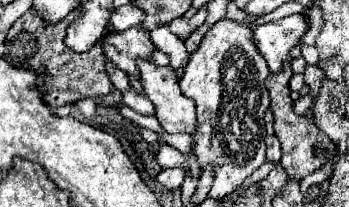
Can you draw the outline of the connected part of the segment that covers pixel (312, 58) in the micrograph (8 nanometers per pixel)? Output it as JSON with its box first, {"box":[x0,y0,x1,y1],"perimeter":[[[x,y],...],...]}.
{"box":[299,41,319,65],"perimeter":[[[301,41],[299,42],[301,54],[307,64],[316,65],[319,61],[319,53],[315,50],[315,46],[307,46]]]}

